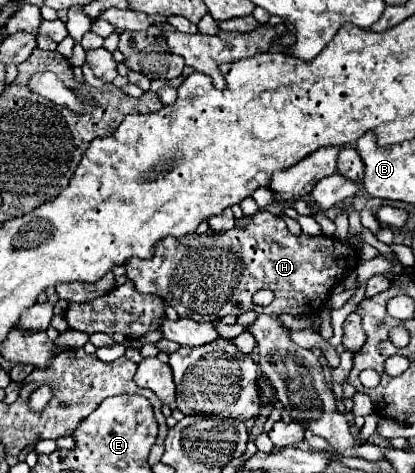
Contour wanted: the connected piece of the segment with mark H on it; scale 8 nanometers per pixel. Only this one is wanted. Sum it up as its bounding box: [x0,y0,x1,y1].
[124,210,358,322]

